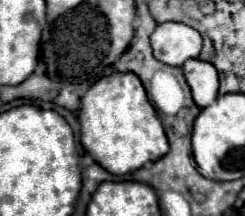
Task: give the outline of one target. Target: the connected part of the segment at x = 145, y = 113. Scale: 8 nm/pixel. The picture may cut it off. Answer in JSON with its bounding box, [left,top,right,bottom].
[79,72,169,176]

